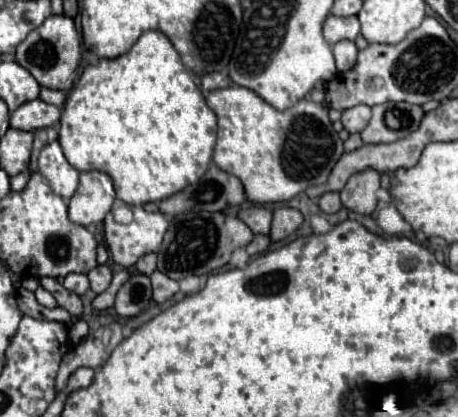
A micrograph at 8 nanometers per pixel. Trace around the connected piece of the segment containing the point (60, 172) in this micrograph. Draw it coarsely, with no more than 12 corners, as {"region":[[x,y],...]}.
{"region":[[58,141],[38,157],[38,171],[52,191],[70,199],[78,171],[66,161]]}

